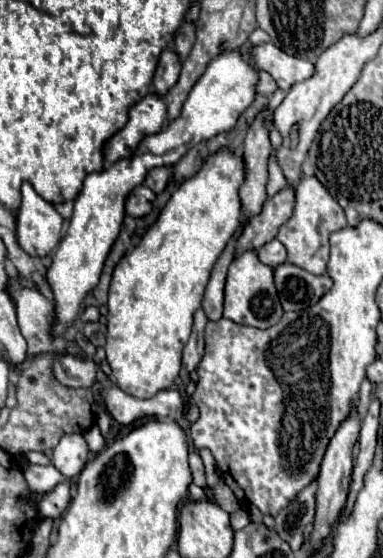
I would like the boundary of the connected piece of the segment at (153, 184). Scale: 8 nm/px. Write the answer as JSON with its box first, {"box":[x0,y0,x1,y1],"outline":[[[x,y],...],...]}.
{"box":[144,167,172,195],"outline":[[[156,167],[156,169],[152,169],[152,171],[146,175],[144,185],[150,187],[156,195],[160,195],[160,193],[168,187],[170,179],[172,179],[172,173],[170,173],[168,167]]]}

